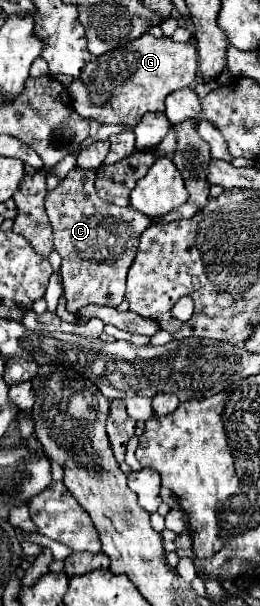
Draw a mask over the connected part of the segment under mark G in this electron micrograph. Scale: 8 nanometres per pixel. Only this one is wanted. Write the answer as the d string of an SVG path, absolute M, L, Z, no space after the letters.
M151 33L141 35L139 39L131 41L129 45L109 51L93 61L87 63L85 71L81 73L81 81L73 81L69 85L69 95L71 95L71 103L73 109L81 115L81 117L93 117L99 123L129 123L129 125L137 125L139 119L143 117L143 113L147 111L163 111L165 105L165 97L177 89L185 89L191 87L195 77L197 77L197 63L199 55L197 55L197 47L195 47L195 39L185 41L185 43L175 43L171 37L153 37Z

